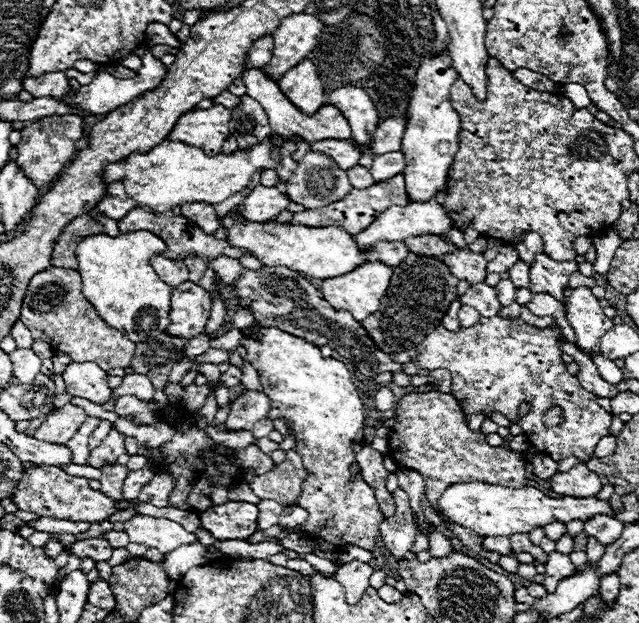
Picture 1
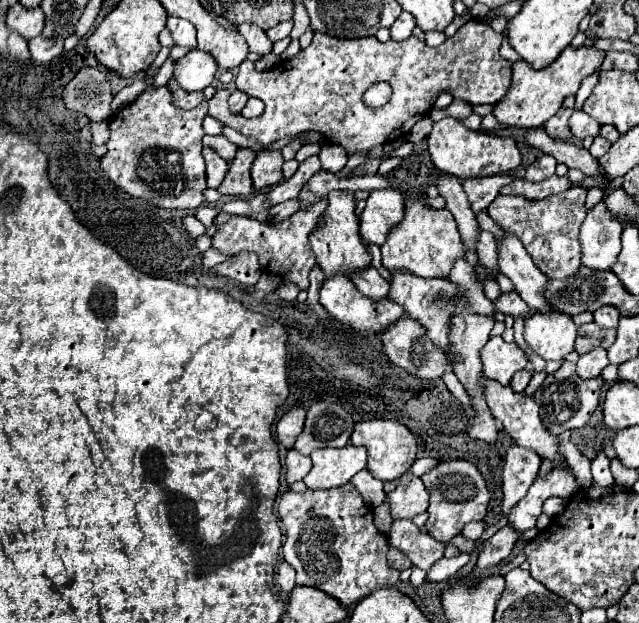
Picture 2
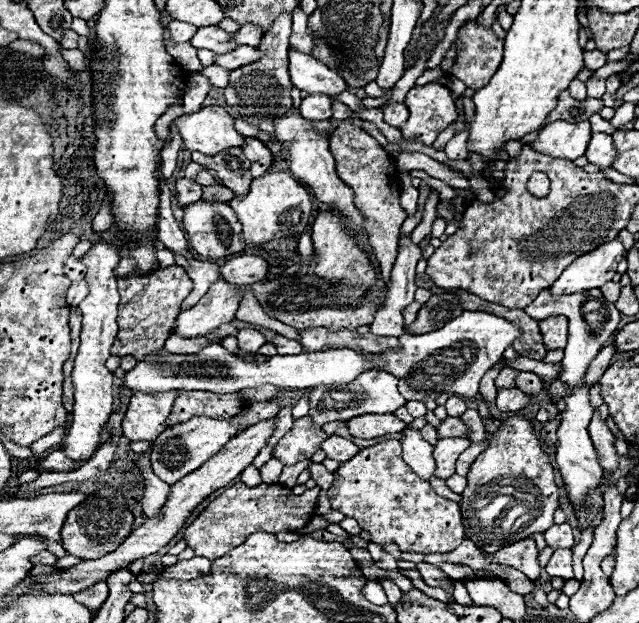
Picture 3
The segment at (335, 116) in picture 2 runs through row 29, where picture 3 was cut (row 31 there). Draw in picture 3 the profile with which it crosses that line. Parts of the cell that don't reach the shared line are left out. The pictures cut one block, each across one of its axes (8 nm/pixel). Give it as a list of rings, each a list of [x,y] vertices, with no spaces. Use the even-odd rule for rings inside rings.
[[[476,20],[468,22],[466,26],[460,28],[458,32],[458,40],[452,44],[452,48],[446,52],[446,60],[442,60],[440,68],[448,74],[448,76],[456,76],[460,78],[468,88],[472,90],[480,90],[484,88],[484,84],[488,84],[488,80],[496,74],[496,68],[502,62],[502,44],[504,40],[498,40],[492,32],[492,28],[484,28],[480,26]]]

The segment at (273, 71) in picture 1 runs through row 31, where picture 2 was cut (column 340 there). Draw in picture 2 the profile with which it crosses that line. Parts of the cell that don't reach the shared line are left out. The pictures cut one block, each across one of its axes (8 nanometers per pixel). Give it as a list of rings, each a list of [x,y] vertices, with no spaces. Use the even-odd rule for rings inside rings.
[[[332,276],[332,280],[324,280],[324,284],[320,288],[320,304],[328,310],[328,314],[332,318],[340,320],[342,324],[350,326],[352,330],[360,332],[362,336],[384,334],[404,314],[404,310],[396,302],[390,302],[388,298],[384,298],[380,302],[368,300],[364,294],[360,294],[356,290],[356,286],[352,284],[352,280],[348,280],[346,276]]]

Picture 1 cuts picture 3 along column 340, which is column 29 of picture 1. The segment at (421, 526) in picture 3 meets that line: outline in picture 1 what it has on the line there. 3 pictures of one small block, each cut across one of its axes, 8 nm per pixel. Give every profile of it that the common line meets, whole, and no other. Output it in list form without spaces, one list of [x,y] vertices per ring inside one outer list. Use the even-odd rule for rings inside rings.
[[[24,466],[24,474],[18,480],[18,486],[10,500],[16,504],[18,510],[32,512],[36,516],[58,518],[58,520],[72,520],[72,522],[100,522],[108,518],[108,514],[116,512],[112,498],[106,498],[102,492],[92,490],[86,478],[68,476],[62,468],[56,466]]]

